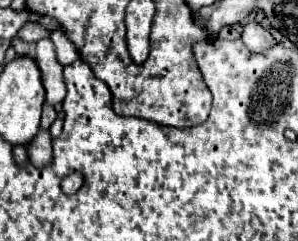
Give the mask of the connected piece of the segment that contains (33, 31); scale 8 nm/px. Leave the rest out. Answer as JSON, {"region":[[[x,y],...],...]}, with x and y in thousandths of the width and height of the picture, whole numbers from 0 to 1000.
{"region":[[[91,91],[91,100],[77,100],[77,116],[57,133],[57,149],[64,149],[70,166],[84,166],[84,174],[124,174],[124,166],[138,166],[138,158],[164,158],[171,133],[164,133],[158,116],[144,116],[131,91],[124,91],[124,100]]]}

